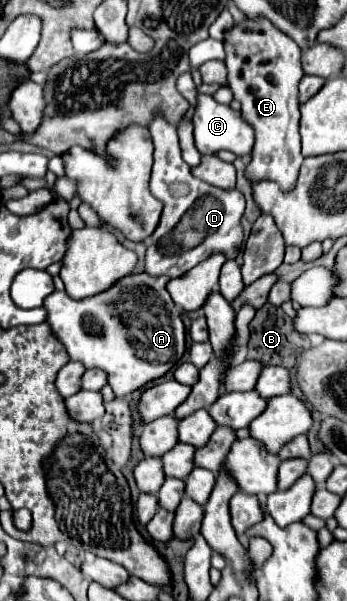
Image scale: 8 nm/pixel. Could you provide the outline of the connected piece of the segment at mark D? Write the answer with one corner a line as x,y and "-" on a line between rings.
162,117
152,121
150,133
156,147
150,191
158,201
162,201
164,211
156,231
146,239
146,273
168,275
174,279
214,253
234,259
240,253
244,239
240,225
244,213
244,195
238,189
226,191
196,179
180,155
176,127
168,125
168,121

